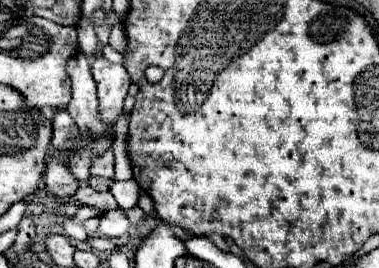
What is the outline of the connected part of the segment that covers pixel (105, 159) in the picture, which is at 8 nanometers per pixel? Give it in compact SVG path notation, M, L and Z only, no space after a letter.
M110 145L102 155L92 157L90 177L96 177L96 175L108 177L108 179L114 177L114 151L112 151L112 145Z

